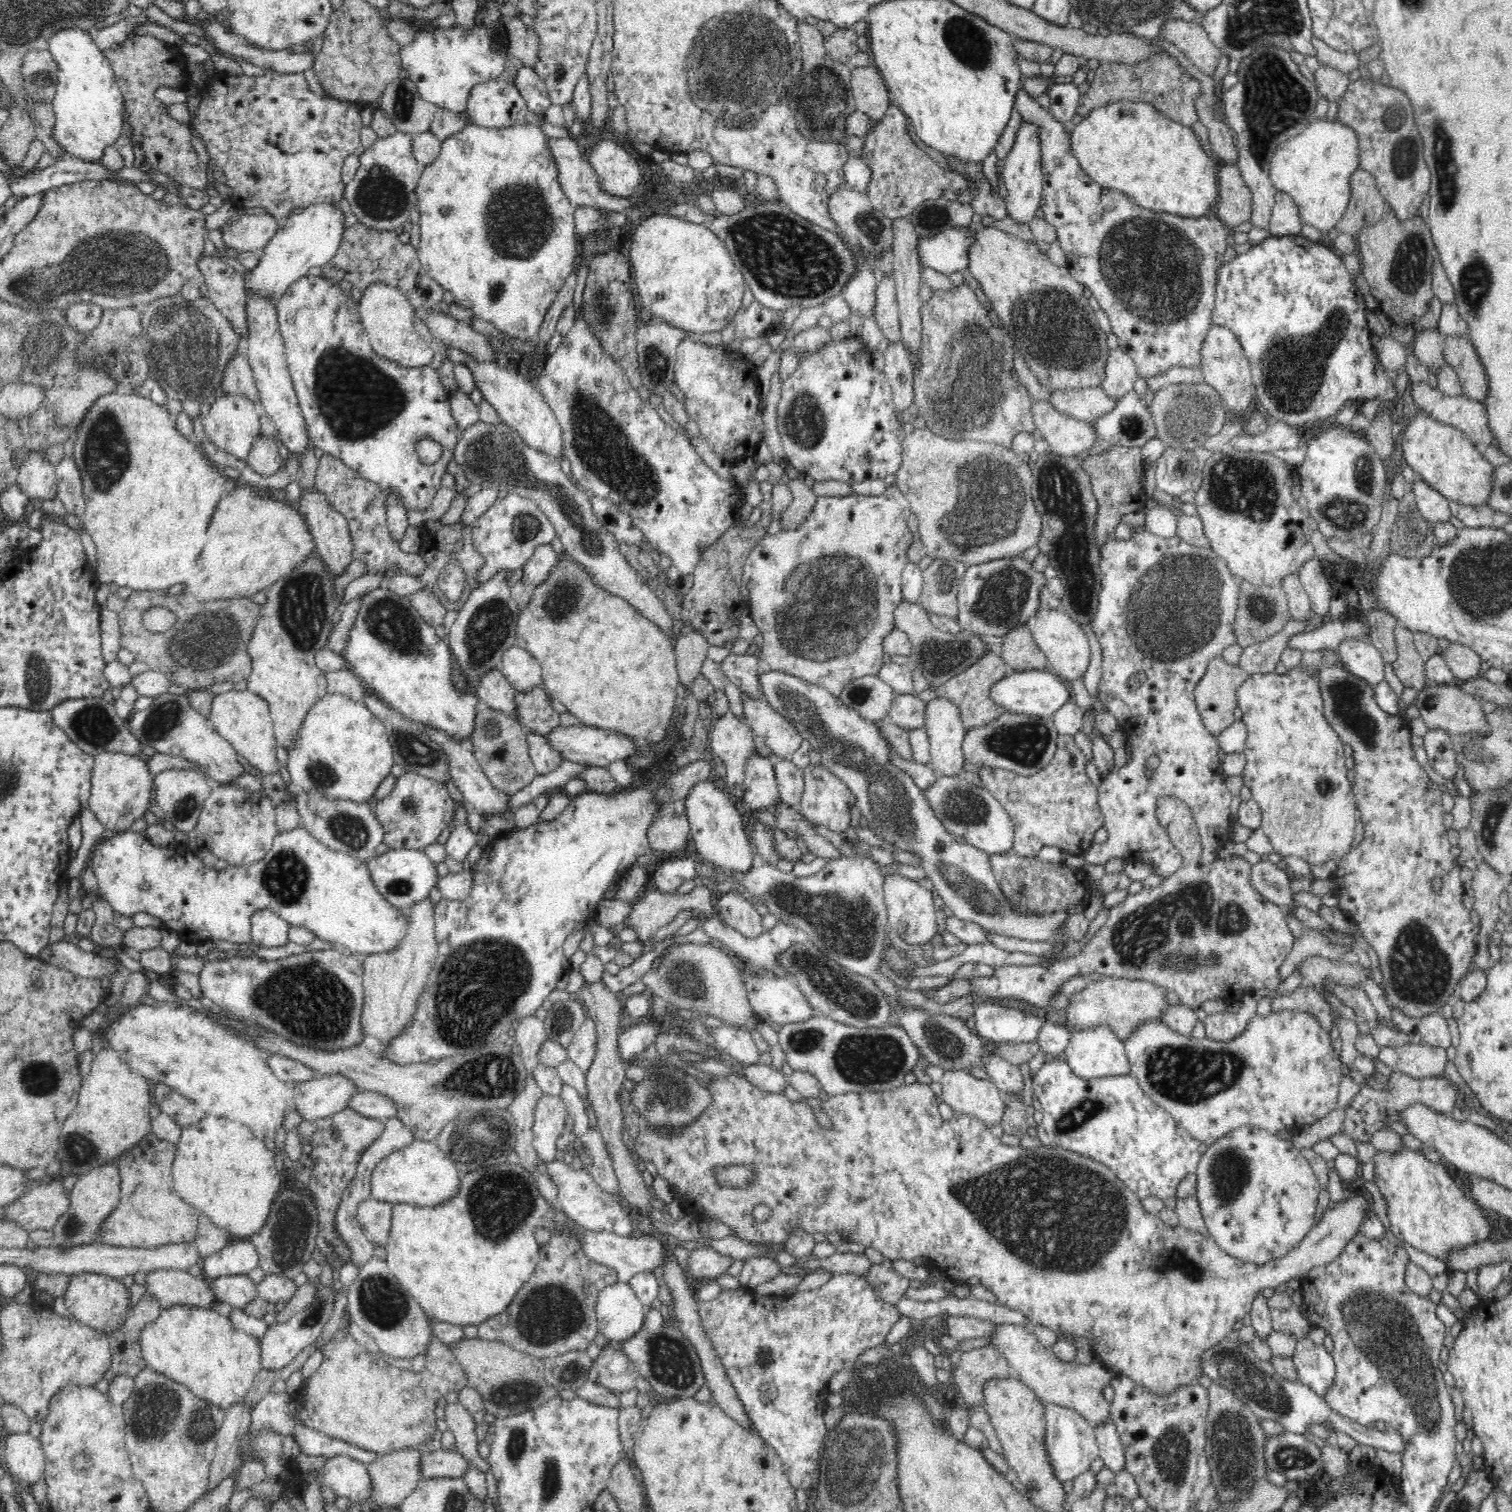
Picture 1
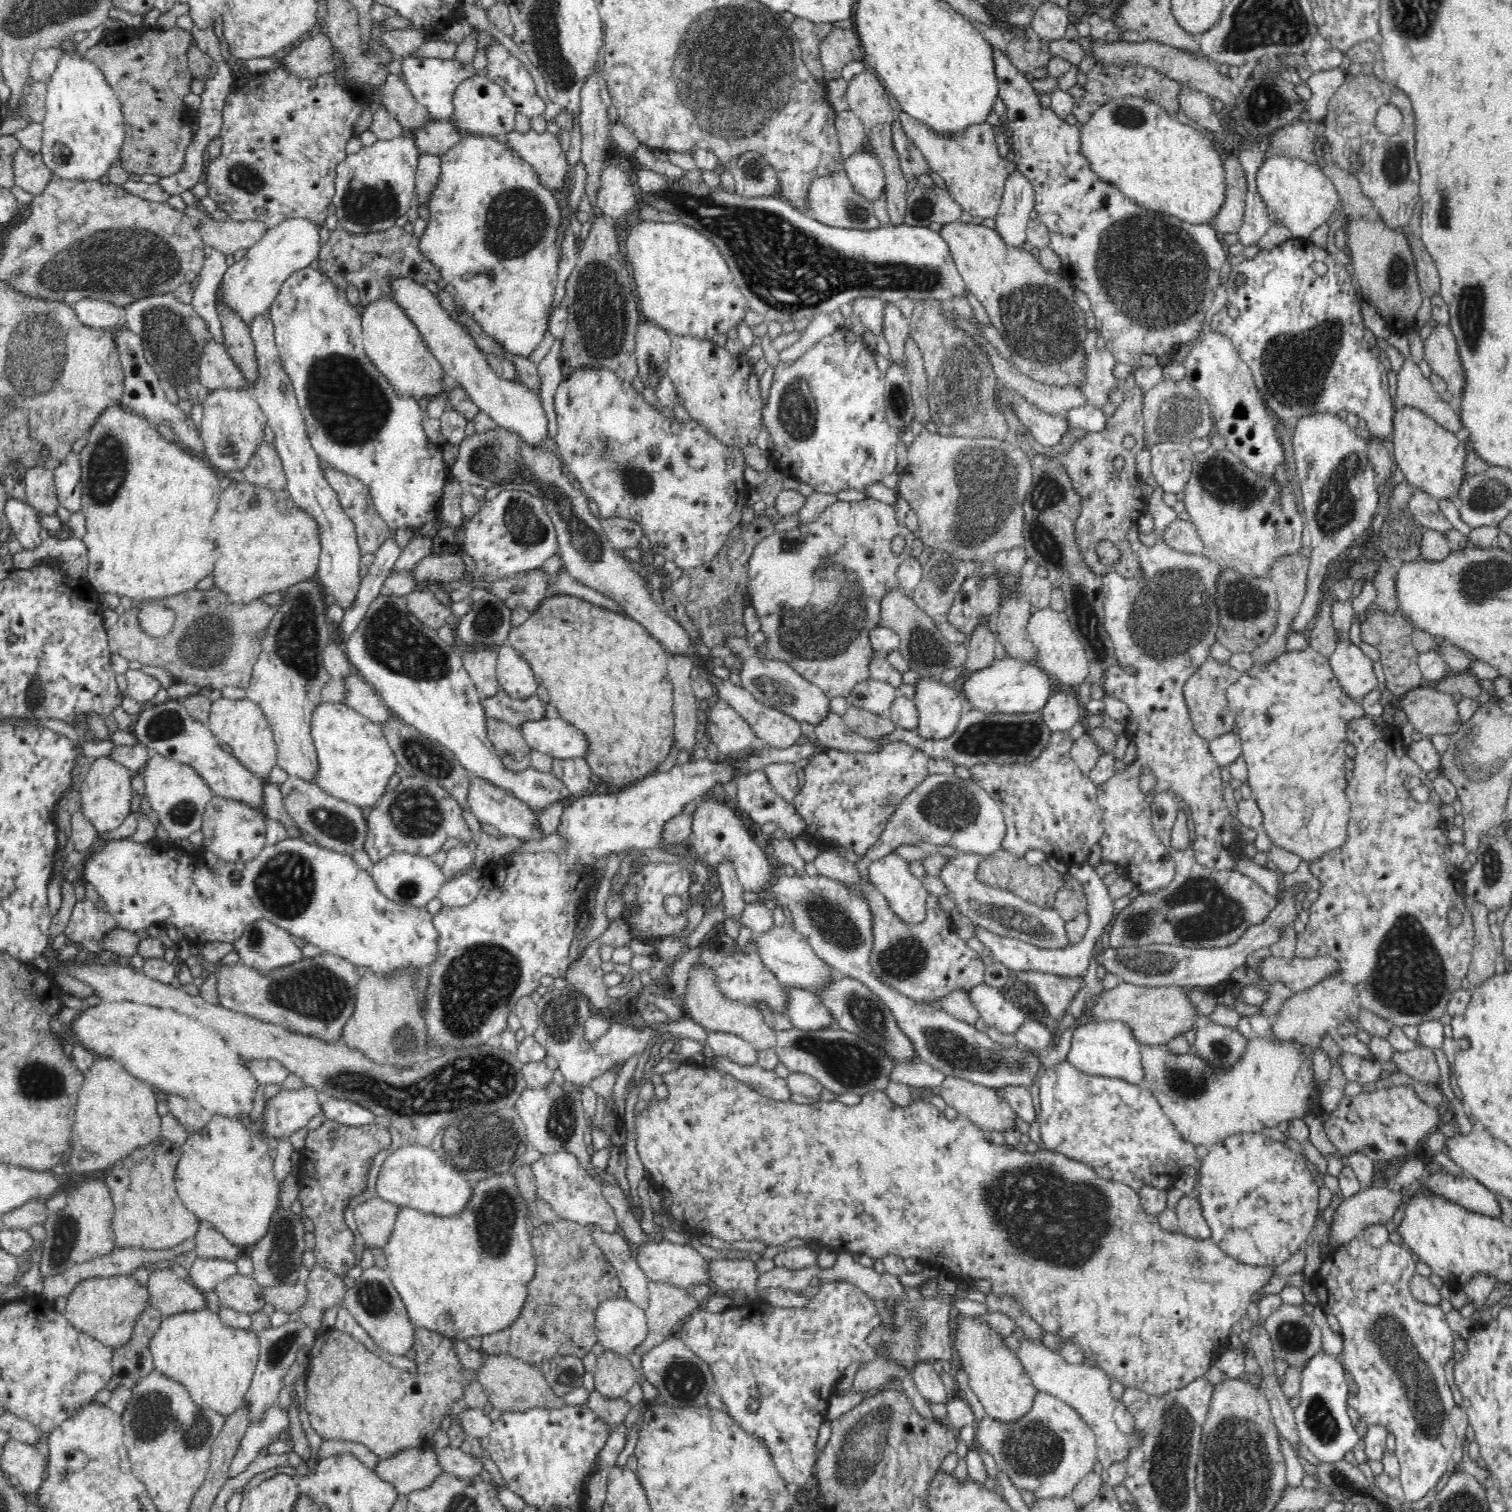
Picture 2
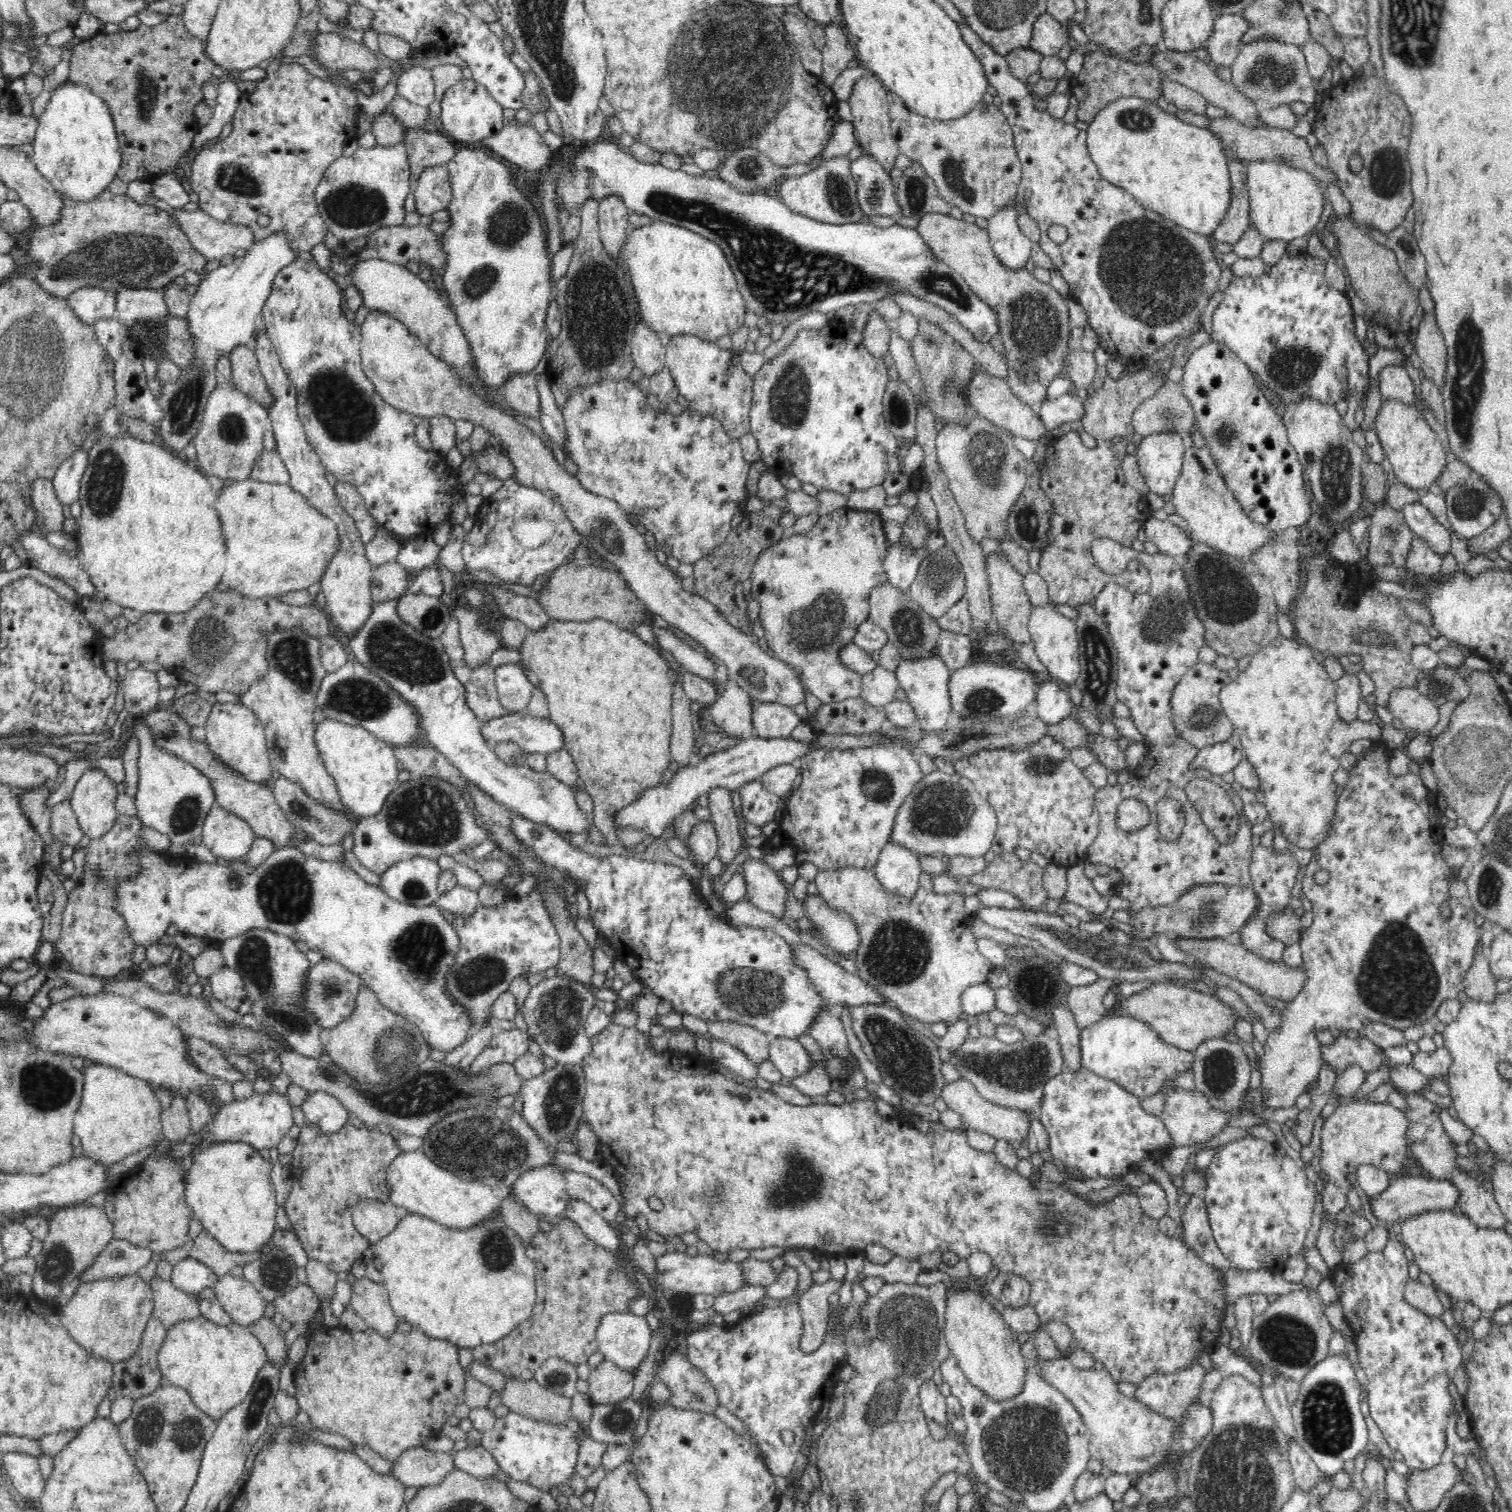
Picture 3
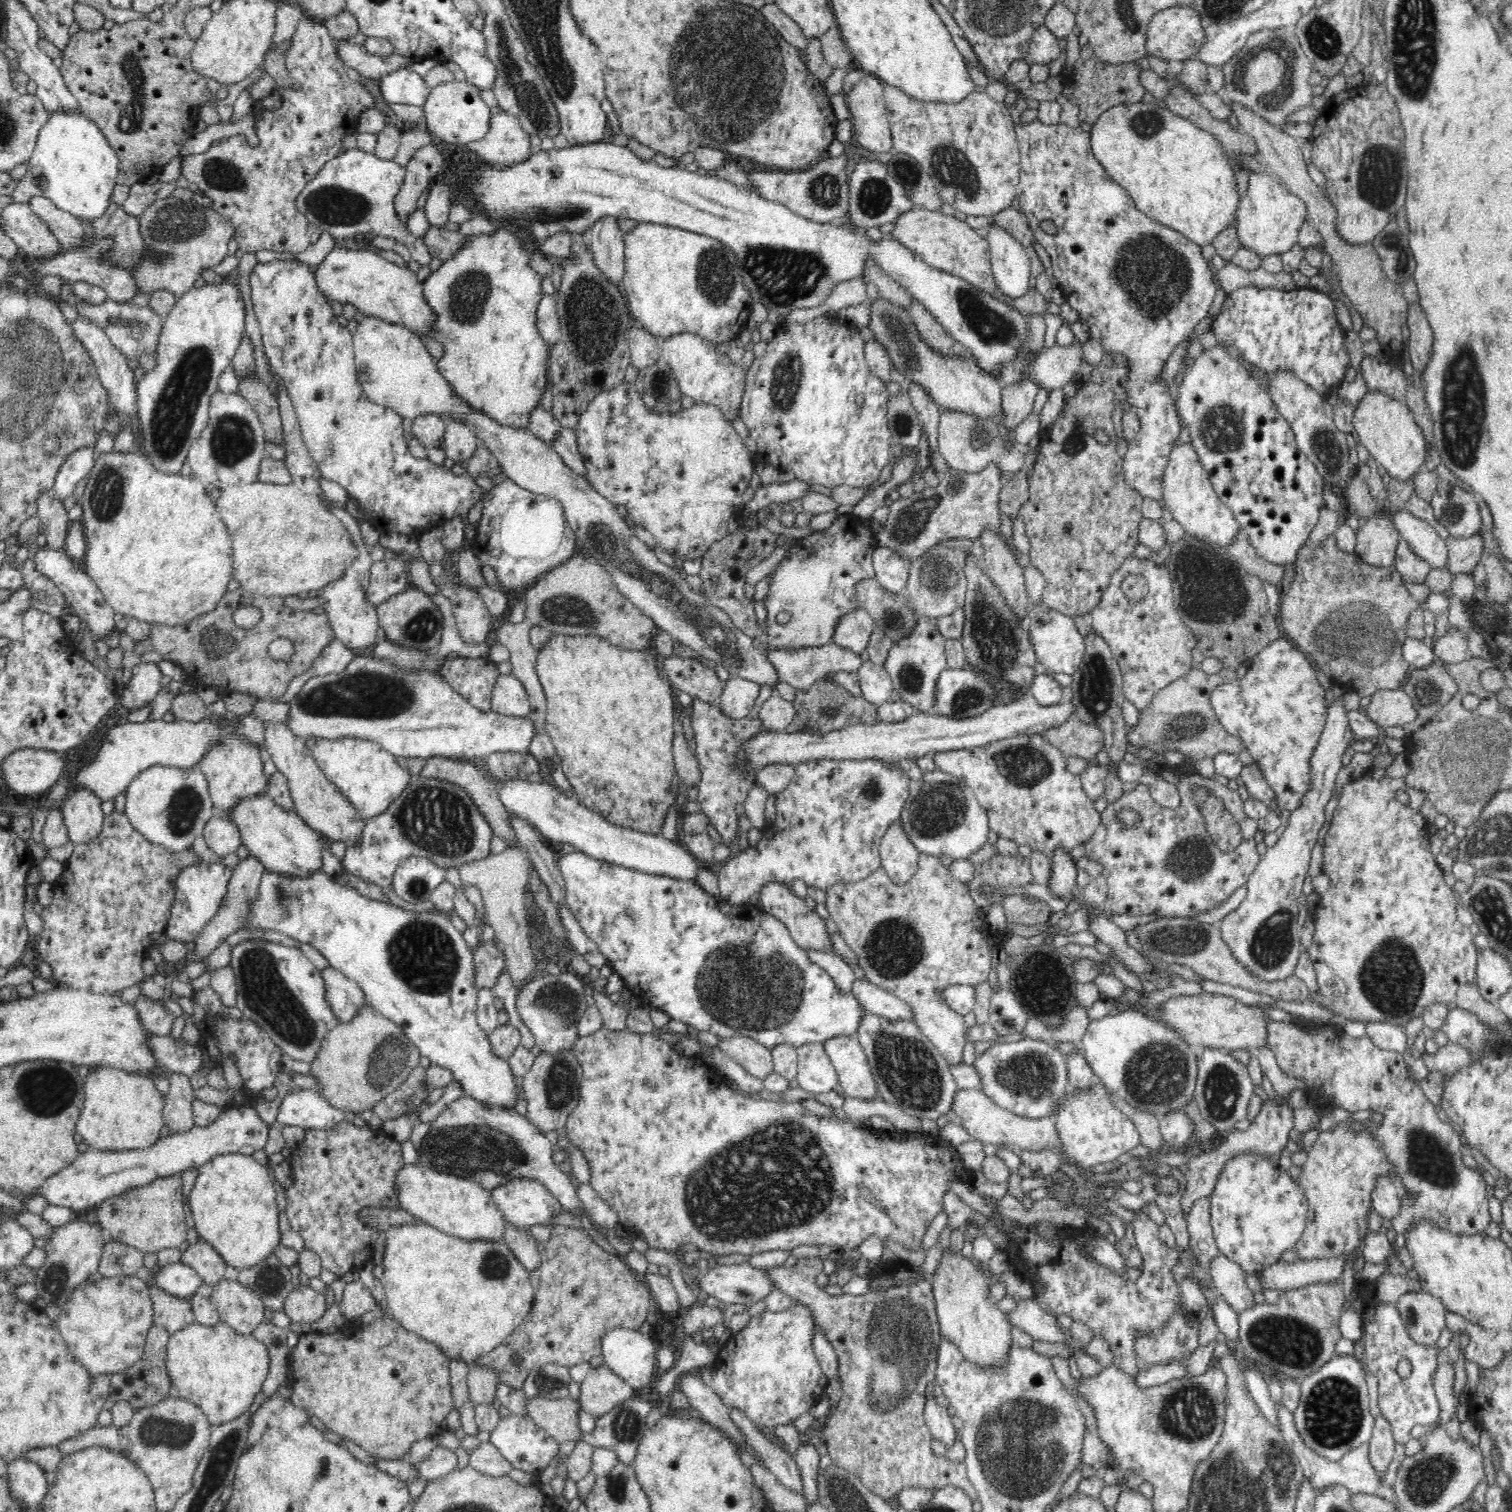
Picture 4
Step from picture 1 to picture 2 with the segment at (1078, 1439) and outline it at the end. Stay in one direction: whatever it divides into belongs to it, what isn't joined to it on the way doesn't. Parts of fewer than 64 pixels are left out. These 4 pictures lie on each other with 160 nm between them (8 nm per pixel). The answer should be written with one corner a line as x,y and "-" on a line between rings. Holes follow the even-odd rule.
1037,1392
1030,1412
1014,1422
998,1422
986,1416
975,1426
974,1447
978,1452
980,1448
986,1449
995,1460
998,1470
1006,1472
1019,1491
1029,1490
1036,1499
1070,1495
1078,1481
1092,1471
1098,1457
1093,1429
1086,1424
1079,1412
1050,1394

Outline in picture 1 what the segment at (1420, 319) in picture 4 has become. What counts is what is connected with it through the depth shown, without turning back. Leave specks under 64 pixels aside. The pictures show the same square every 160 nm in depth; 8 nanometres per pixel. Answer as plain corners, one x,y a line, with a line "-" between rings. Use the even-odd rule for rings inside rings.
1443,336
1444,361
1452,365
1458,379
1462,394
1468,398
1484,403
1490,392
1486,369
1476,353
1476,348
1467,336

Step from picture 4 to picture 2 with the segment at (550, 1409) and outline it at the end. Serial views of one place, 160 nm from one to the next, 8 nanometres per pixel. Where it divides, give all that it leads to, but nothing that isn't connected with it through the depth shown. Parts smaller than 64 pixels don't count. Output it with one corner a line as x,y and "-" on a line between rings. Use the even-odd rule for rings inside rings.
486,1355
474,1378
482,1384
488,1401
501,1411
524,1411
532,1407
561,1407
564,1402
550,1388
539,1367
510,1355

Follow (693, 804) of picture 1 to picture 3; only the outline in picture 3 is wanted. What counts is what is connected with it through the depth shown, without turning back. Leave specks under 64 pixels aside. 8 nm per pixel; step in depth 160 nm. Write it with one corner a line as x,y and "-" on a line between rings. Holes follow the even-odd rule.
698,821
698,824
690,831
687,848
690,858
700,867
705,867
717,854
718,833
714,829
714,823
710,821
-
760,859
743,862
747,898
755,907
782,920
788,884
770,865

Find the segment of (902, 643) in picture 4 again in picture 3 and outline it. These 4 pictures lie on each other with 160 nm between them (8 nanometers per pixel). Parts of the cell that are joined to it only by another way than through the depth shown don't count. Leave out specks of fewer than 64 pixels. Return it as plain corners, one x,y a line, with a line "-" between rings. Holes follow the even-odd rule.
936,652
934,657
908,661
902,659
895,676
899,687
904,689
908,695
907,701
915,711
916,721
925,731
936,731
946,728
948,717
952,711
950,694
948,692
949,679
952,669
947,668
941,655

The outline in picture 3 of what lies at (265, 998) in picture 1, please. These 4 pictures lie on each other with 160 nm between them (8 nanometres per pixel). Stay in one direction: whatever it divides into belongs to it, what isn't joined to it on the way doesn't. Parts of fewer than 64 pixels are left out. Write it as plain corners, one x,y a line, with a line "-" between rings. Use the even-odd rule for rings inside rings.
323,958
307,970
303,1006
311,1014
320,1028
334,1028
345,1021
354,1010
357,994
362,984
361,978
336,961
-
222,966
209,976
212,994
238,1016
252,1014
252,1001
246,997
243,978
238,971

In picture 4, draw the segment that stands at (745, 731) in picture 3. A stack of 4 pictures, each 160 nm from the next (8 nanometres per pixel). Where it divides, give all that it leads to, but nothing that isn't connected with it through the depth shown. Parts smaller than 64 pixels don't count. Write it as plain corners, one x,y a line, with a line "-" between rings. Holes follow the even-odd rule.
730,677
725,682
722,696
718,701
724,714
732,719
744,719
754,710
754,704
761,689
758,683
752,683
737,677

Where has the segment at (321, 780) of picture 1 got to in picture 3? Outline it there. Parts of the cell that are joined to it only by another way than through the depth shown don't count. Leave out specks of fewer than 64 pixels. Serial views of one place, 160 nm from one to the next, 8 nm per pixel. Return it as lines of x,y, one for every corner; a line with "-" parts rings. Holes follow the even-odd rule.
324,719
315,725
314,738
327,772
336,781
343,804
350,808
350,812
355,819
375,815
382,808
392,789
398,786
400,771
398,770
398,759
395,756
393,747
360,726
352,726
332,719

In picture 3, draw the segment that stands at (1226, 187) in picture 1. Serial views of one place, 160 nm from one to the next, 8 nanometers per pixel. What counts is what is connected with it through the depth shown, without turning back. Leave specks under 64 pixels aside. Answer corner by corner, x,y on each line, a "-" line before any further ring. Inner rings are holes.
1229,162
1231,199
1228,212
1211,234
1213,241
1233,245
1251,224
1250,199
1247,188
1247,166
1245,162

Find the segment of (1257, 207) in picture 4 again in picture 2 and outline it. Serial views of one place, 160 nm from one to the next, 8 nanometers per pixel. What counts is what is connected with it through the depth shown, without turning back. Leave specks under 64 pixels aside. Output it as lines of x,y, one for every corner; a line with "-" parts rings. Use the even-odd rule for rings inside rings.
1270,155
1258,170
1257,190
1271,215
1271,223
1288,227
1292,236
1306,239
1338,211
1340,200
1333,181
1317,164
1286,155

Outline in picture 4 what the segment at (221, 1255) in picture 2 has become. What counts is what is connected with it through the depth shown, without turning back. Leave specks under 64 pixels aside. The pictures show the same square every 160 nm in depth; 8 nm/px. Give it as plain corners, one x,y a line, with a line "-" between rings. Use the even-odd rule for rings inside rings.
200,1238
196,1244
185,1246
182,1249
180,1262
192,1267
198,1273
198,1277
202,1277
202,1281
212,1286
224,1279
227,1267
222,1256

